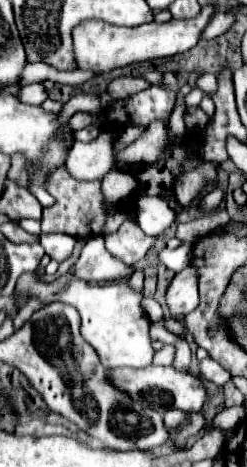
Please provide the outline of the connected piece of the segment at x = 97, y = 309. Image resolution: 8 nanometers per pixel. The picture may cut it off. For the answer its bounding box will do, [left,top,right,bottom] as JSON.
[17,272,155,369]

